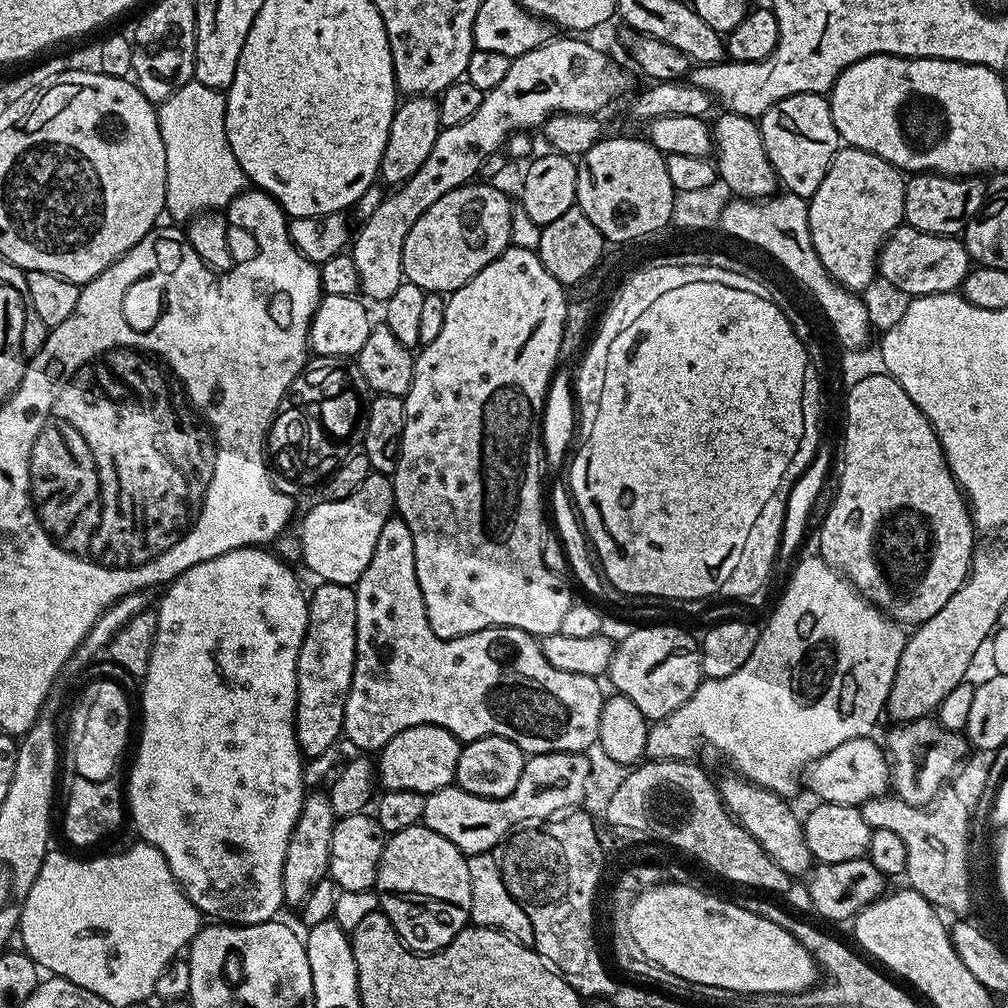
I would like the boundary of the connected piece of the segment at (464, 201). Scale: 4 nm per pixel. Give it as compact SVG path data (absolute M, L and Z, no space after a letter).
M469 182L461 188L450 190L406 234L406 246L402 246L402 270L404 279L409 284L418 286L425 294L438 292L441 294L451 294L466 286L478 270L482 270L494 258L501 256L510 247L510 218L512 217L513 201L508 201L508 196L500 188L495 188L495 183Z

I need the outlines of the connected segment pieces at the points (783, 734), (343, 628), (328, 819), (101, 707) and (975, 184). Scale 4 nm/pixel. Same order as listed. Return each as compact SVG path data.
M819 555L808 556L792 572L792 577L788 580L788 589L784 592L784 597L776 604L776 609L772 612L772 617L768 620L765 628L759 629L760 637L746 662L734 674L726 674L726 678L701 679L698 690L681 706L674 710L666 718L655 721L648 730L648 751L647 755L652 760L692 760L695 752L703 744L709 744L716 752L721 752L726 759L732 763L731 771L739 774L743 779L752 780L758 786L766 790L774 790L785 798L792 798L796 792L796 787L801 787L802 777L805 775L809 764L813 764L822 754L830 754L834 746L842 746L842 742L850 742L850 738L859 736L872 736L872 727L876 724L876 719L886 712L890 686L894 682L894 674L898 670L898 660L902 658L906 632L895 620L884 615L874 604L868 603L859 588L852 581L841 576L832 565L820 559Z
M317 583L317 588L308 596L308 625L302 642L302 650L298 650L298 666L296 667L296 737L300 743L300 751L305 757L324 756L336 744L336 739L341 739L344 730L344 715L346 714L346 698L350 694L350 682L354 678L354 666L356 665L356 623L358 622L358 602L356 601L356 590L350 584L326 584Z
M309 791L305 795L300 817L286 846L286 862L282 866L282 894L289 909L299 909L300 905L306 902L306 898L310 898L310 890L314 890L314 886L318 886L318 882L322 882L328 876L330 838L337 819L330 806L327 791Z
M96 680L93 684L88 684L84 688L84 693L76 700L76 709L72 712L72 721L68 724L68 744L72 747L72 756L70 756L70 762L76 767L76 775L82 778L90 778L91 780L107 780L113 775L112 771L116 768L116 763L120 760L120 755L124 752L124 747L128 744L128 731L132 728L132 712L134 716L134 708L128 705L128 696L115 684L112 680Z
M938 172L909 175L904 186L904 224L926 234L959 237L986 203L982 181L975 176L941 176Z

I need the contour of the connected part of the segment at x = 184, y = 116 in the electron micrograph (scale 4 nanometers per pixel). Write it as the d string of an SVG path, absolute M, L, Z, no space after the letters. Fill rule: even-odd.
M194 78L186 86L182 86L170 98L159 105L158 119L162 146L166 150L166 198L164 206L167 215L176 220L187 222L200 212L215 212L227 209L227 204L243 190L246 177L238 158L234 158L234 150L230 150L230 142L226 138L226 122L224 121L225 93L218 88L202 86Z

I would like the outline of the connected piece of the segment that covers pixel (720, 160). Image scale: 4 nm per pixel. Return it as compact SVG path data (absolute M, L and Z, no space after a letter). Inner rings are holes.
M733 112L719 113L716 122L713 121L713 141L714 152L716 157L717 175L719 181L732 192L731 195L739 199L767 199L773 195L778 188L776 179L776 171L773 169L773 164L766 154L765 144L762 142L759 123L753 118L744 115L734 114Z

